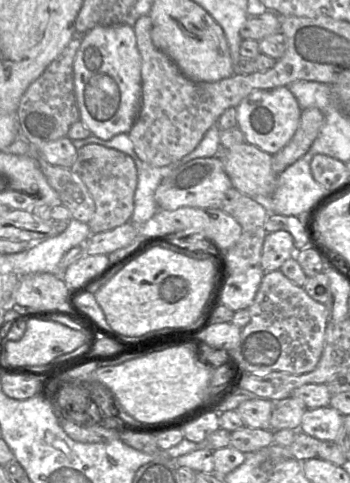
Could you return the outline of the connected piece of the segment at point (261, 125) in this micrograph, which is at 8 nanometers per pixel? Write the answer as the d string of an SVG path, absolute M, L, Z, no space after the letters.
M287 86L256 90L236 107L238 127L244 133L246 142L274 155L294 136L301 118L302 109Z

